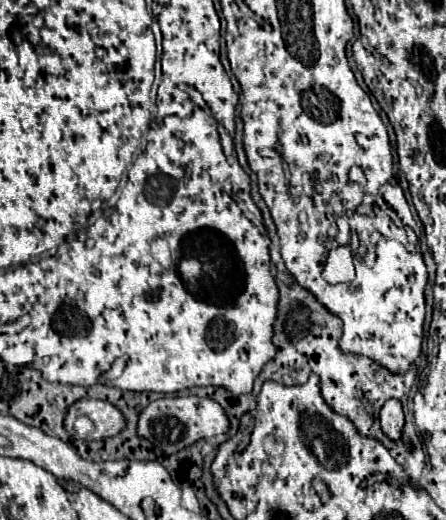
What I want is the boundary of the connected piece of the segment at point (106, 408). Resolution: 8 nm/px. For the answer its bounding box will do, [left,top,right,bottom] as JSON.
[64,398,126,440]

